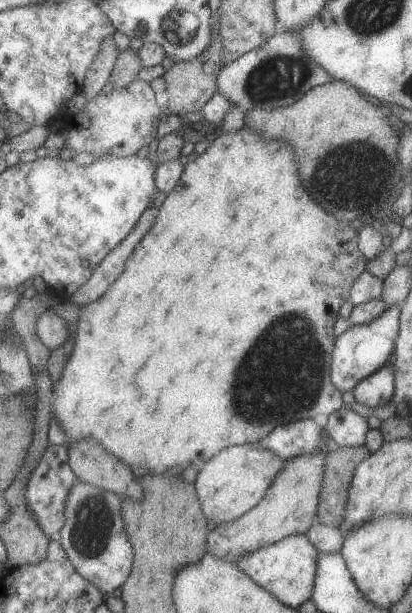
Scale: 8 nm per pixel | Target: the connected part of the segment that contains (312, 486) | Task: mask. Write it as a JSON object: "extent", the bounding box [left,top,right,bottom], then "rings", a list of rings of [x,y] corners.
{"extent":[207,435,334,562],"rings":[[[327,435],[329,445],[321,451],[303,453],[285,460],[285,467],[277,473],[275,481],[266,490],[263,499],[244,513],[239,519],[229,523],[217,524],[213,531],[208,532],[207,552],[223,561],[237,562],[239,557],[253,553],[261,547],[277,543],[287,536],[303,535],[317,523],[318,503],[325,475],[327,453],[334,448],[331,437]]]}

